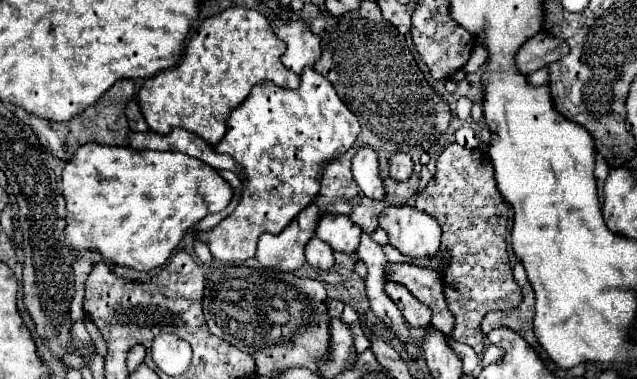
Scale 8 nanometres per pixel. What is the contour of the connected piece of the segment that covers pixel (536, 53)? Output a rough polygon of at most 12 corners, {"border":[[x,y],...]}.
{"border":[[539,32],[515,54],[519,74],[561,60],[567,54],[563,40]]}

